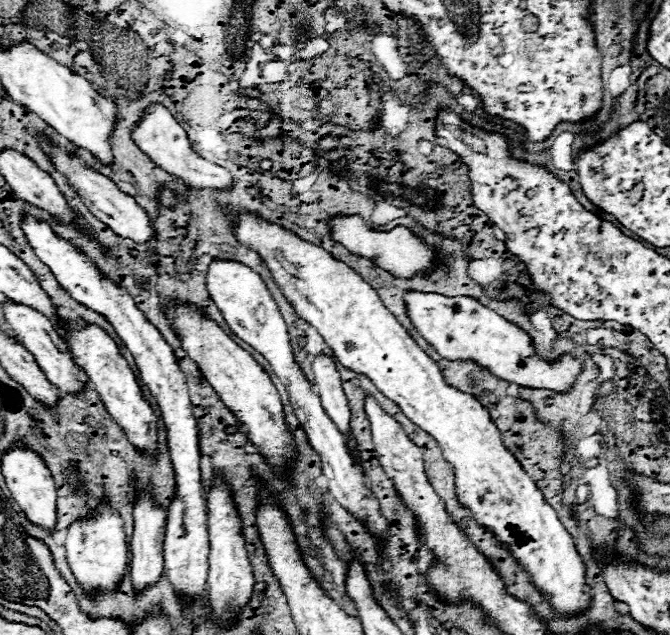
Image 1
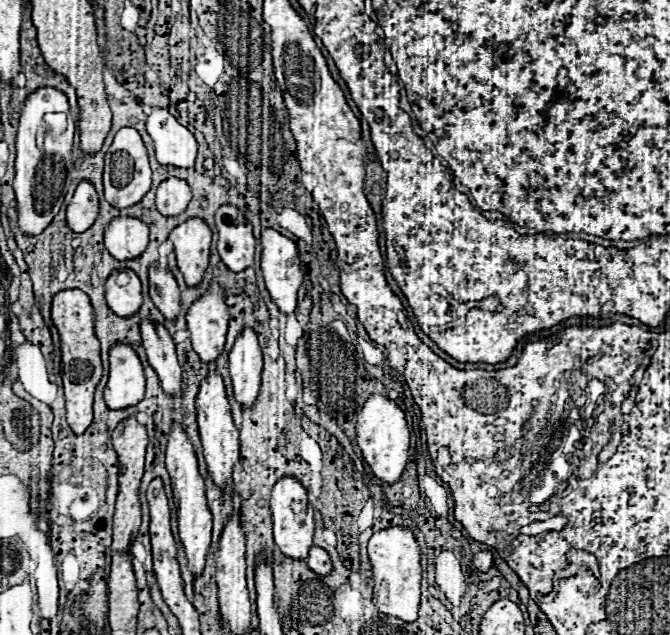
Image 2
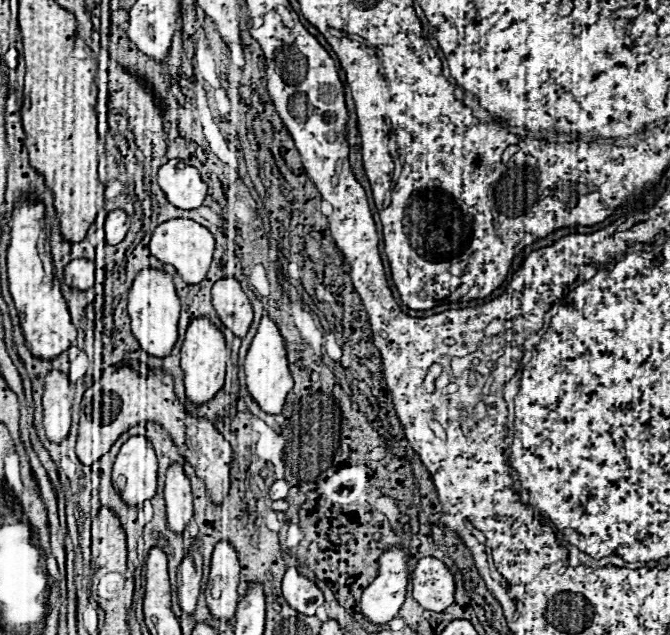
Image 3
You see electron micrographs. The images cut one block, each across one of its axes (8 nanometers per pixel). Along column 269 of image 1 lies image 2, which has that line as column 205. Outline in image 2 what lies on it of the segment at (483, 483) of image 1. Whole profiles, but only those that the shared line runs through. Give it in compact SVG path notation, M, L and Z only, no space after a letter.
M188 218L178 224L168 238L174 242L174 254L188 286L196 286L208 266L212 232L202 218Z

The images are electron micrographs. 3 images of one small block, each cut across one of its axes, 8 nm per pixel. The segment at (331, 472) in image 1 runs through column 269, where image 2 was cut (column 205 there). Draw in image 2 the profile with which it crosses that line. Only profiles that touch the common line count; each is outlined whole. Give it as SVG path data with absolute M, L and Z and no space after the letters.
M216 282L188 308L186 330L192 340L192 348L204 362L212 362L220 356L226 342L228 306L224 304L224 292Z

